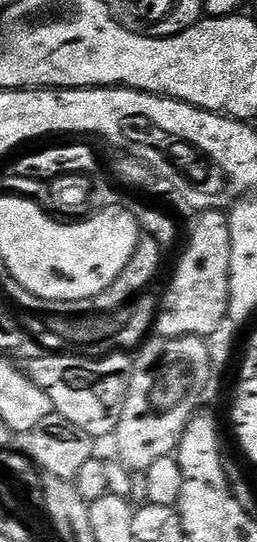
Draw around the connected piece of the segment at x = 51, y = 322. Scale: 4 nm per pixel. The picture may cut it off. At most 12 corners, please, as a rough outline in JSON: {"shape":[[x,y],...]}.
{"shape":[[157,294],[109,313],[28,315],[48,351],[132,351],[149,340]]}

